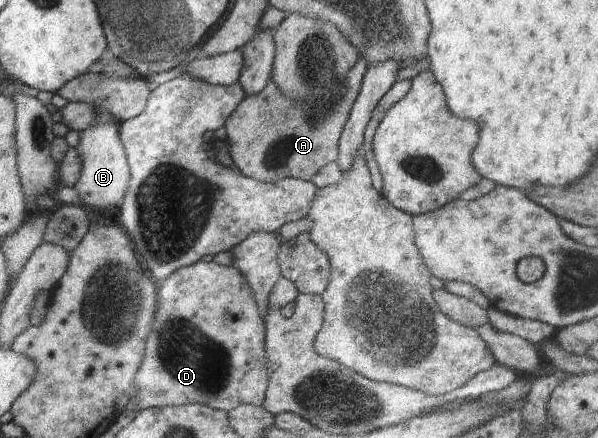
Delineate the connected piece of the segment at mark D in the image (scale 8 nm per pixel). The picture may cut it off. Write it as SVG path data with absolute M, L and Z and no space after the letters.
M211 258L198 260L189 266L178 268L171 273L159 286L158 309L155 311L154 323L150 337L145 341L145 356L134 376L134 391L130 395L132 401L187 401L188 403L204 403L212 409L224 410L227 413L240 404L262 406L265 401L265 391L268 387L267 355L265 354L265 322L261 317L260 301L250 290L244 275L238 268L223 266Z

